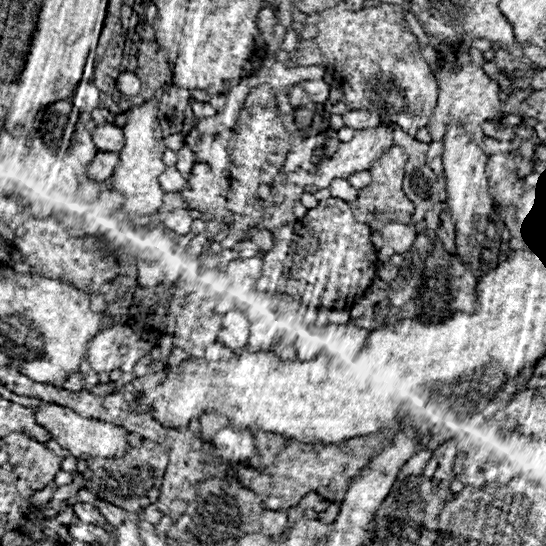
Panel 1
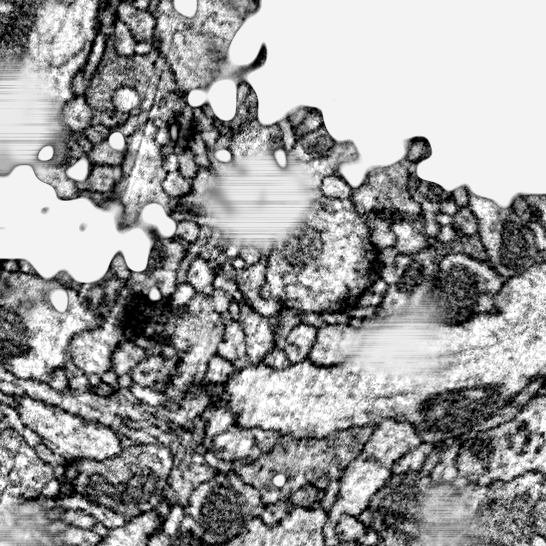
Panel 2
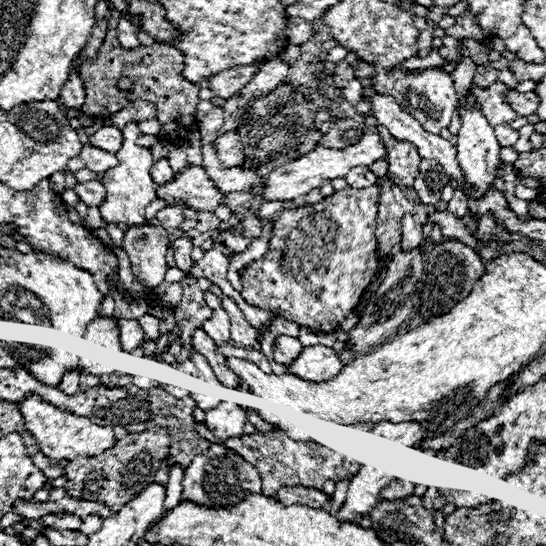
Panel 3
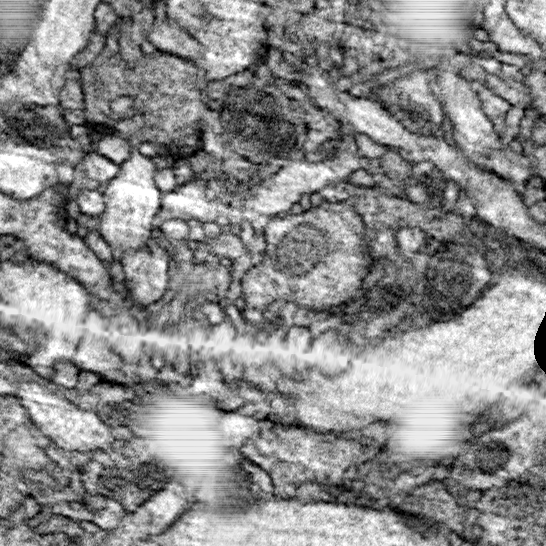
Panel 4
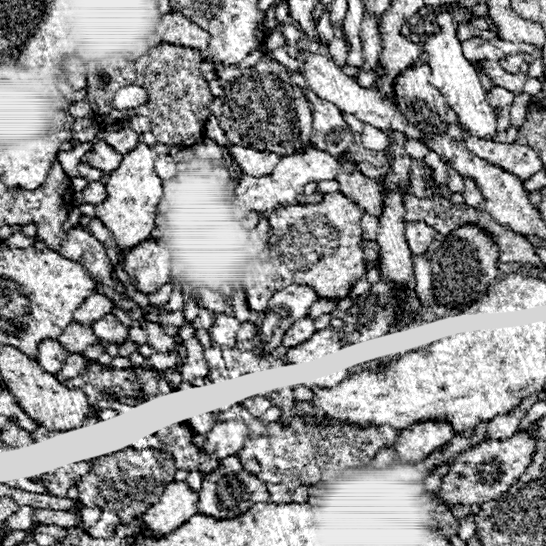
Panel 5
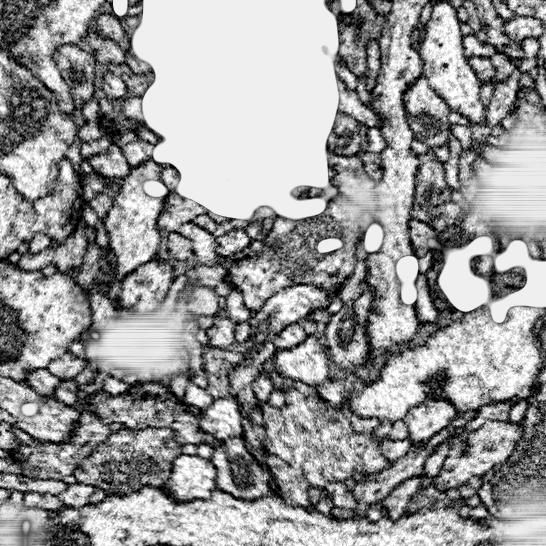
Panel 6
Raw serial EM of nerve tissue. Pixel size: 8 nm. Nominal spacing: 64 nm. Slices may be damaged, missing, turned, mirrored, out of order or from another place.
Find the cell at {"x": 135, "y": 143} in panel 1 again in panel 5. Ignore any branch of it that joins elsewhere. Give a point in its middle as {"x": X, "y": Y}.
{"x": 134, "y": 190}

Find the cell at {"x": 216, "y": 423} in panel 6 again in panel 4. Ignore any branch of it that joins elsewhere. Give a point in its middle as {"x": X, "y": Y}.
{"x": 242, "y": 424}

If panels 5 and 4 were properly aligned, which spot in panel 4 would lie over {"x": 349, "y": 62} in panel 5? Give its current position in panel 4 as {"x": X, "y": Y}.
{"x": 345, "y": 73}

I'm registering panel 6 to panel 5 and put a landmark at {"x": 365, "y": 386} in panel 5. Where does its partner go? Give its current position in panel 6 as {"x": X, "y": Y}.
{"x": 355, "y": 381}

